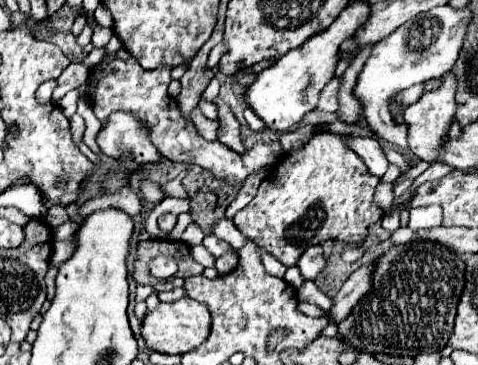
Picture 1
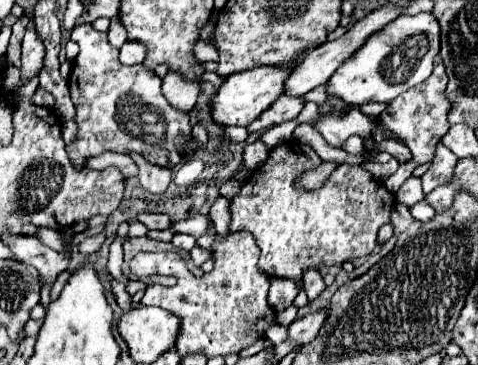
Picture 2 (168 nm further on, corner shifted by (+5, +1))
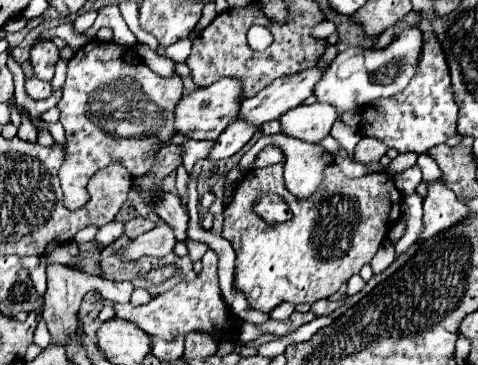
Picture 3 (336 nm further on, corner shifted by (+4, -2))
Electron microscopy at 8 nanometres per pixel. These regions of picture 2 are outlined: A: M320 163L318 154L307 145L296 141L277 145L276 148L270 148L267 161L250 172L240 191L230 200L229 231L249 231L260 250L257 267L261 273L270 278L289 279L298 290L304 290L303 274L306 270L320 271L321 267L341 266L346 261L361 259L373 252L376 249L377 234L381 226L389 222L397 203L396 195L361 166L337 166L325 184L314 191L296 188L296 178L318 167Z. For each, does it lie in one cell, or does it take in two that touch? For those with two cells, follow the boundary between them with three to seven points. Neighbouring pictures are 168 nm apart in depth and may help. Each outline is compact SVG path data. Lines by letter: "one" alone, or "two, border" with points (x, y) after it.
A: one

